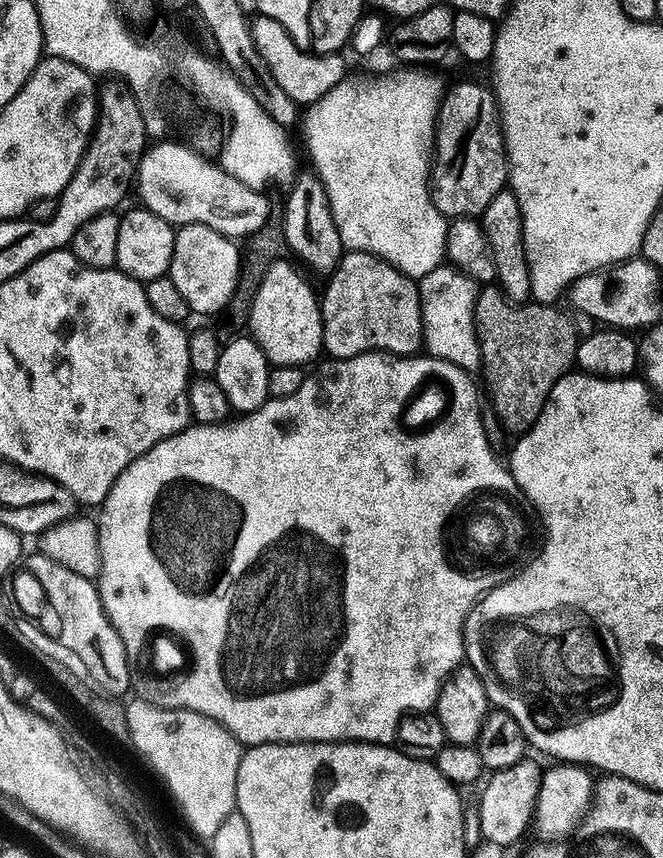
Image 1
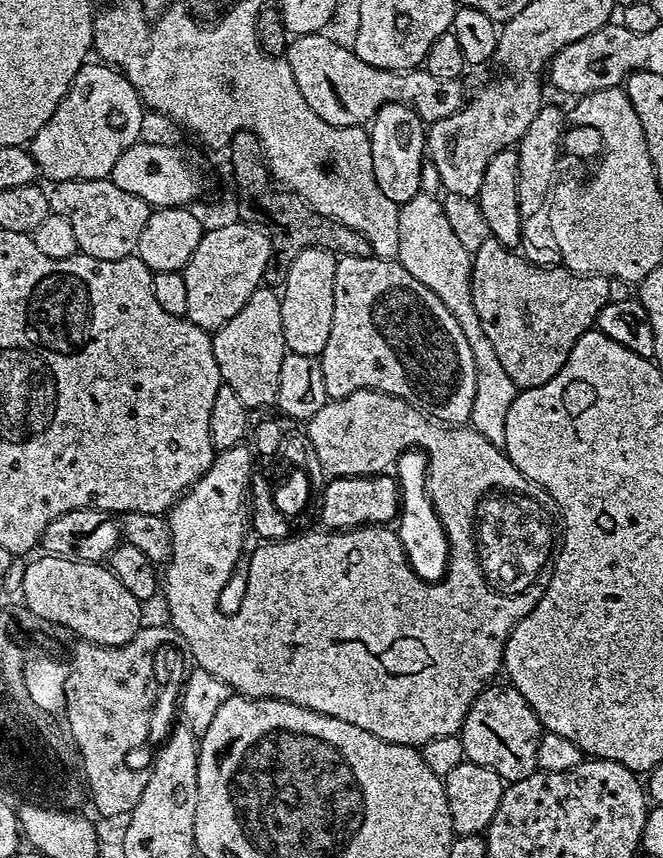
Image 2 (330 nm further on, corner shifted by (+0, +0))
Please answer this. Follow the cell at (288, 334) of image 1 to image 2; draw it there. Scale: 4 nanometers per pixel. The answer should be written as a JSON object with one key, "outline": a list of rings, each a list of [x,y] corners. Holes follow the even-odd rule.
{"outline":[[[326,248],[302,250],[287,265],[288,277],[284,280],[284,292],[280,296],[282,310],[282,330],[284,331],[284,347],[288,352],[303,356],[319,357],[326,346],[326,338],[330,338],[330,322],[334,322],[334,274],[337,257]]]}

